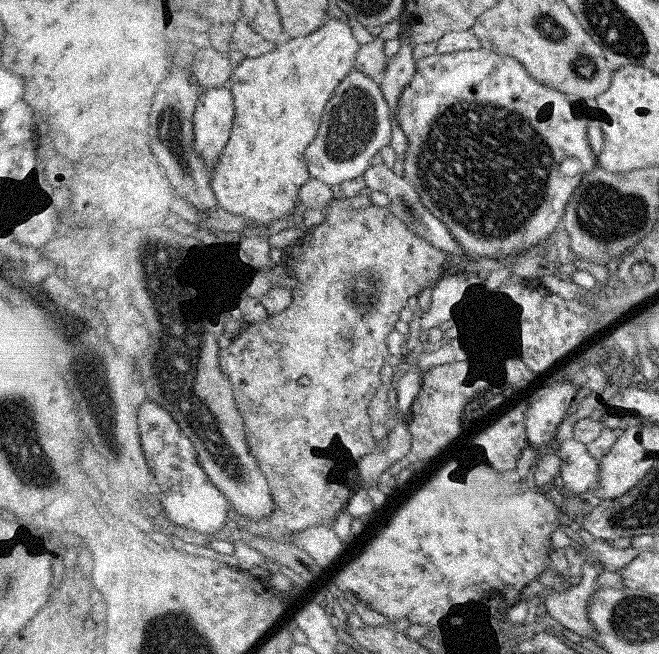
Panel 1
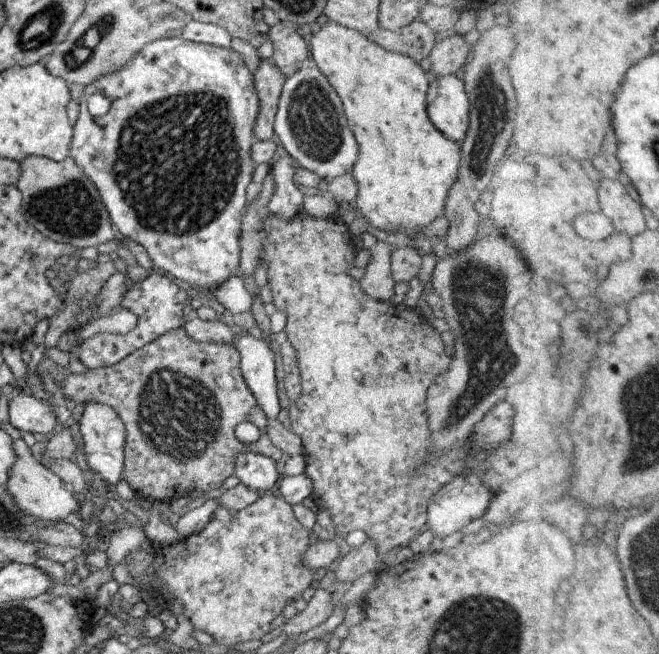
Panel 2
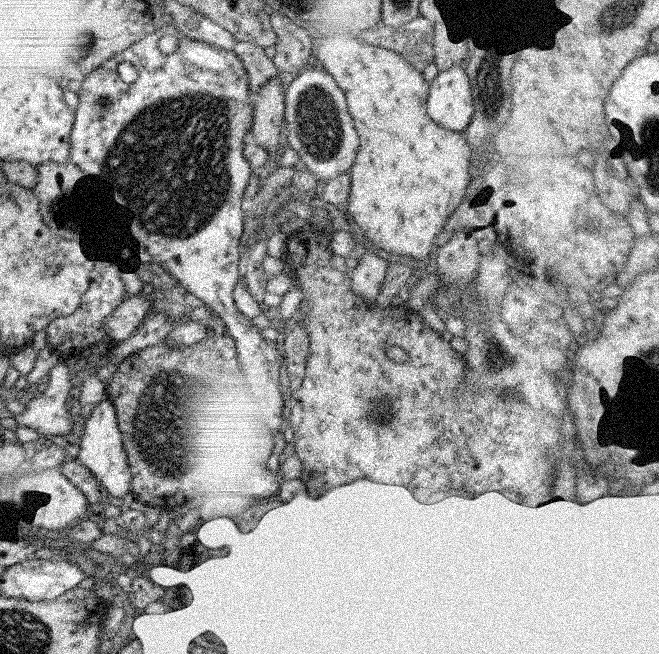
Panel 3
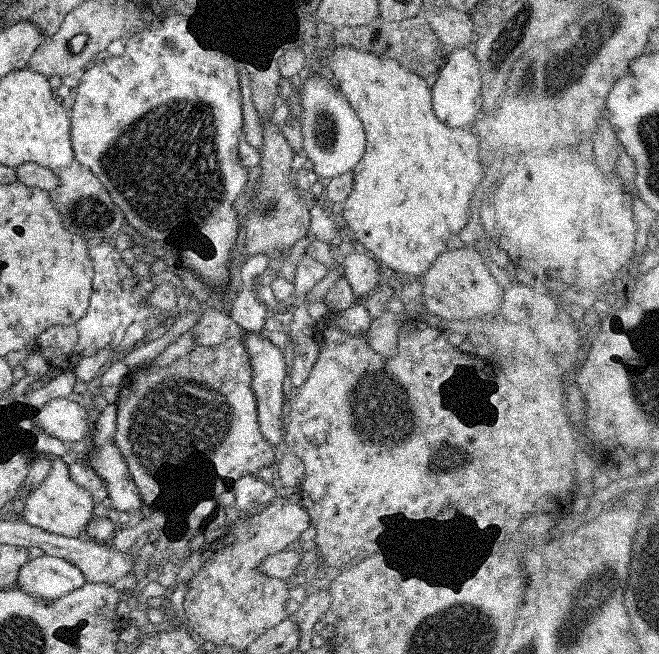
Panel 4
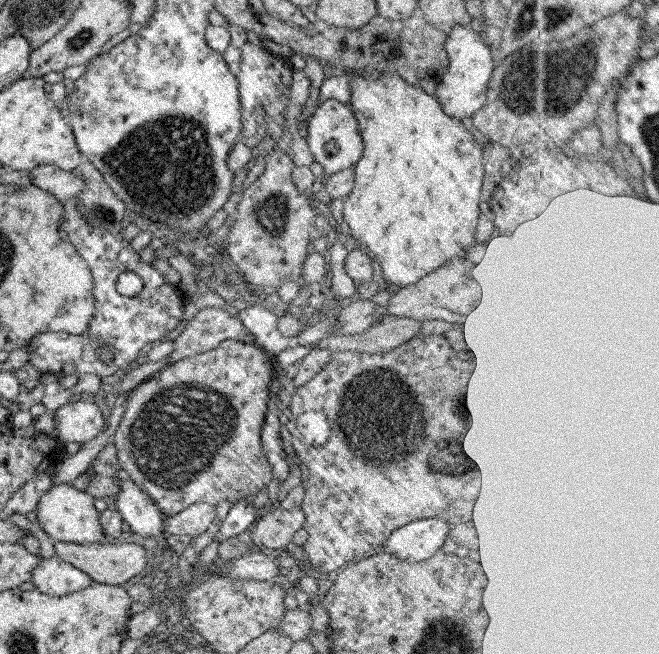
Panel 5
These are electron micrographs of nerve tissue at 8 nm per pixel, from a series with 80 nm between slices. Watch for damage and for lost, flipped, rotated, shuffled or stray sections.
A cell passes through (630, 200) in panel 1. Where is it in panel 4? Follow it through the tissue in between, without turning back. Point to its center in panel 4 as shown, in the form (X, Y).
(85, 208)

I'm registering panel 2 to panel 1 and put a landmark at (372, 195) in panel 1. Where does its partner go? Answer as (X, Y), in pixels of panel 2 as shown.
(293, 186)

